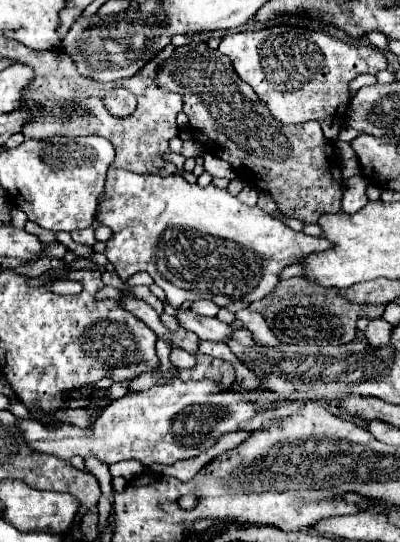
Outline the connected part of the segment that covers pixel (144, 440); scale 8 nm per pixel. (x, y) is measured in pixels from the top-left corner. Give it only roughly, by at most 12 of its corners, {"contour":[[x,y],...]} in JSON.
{"contour":[[207,378],[111,402],[89,428],[17,420],[33,450],[175,464],[255,404]]}

